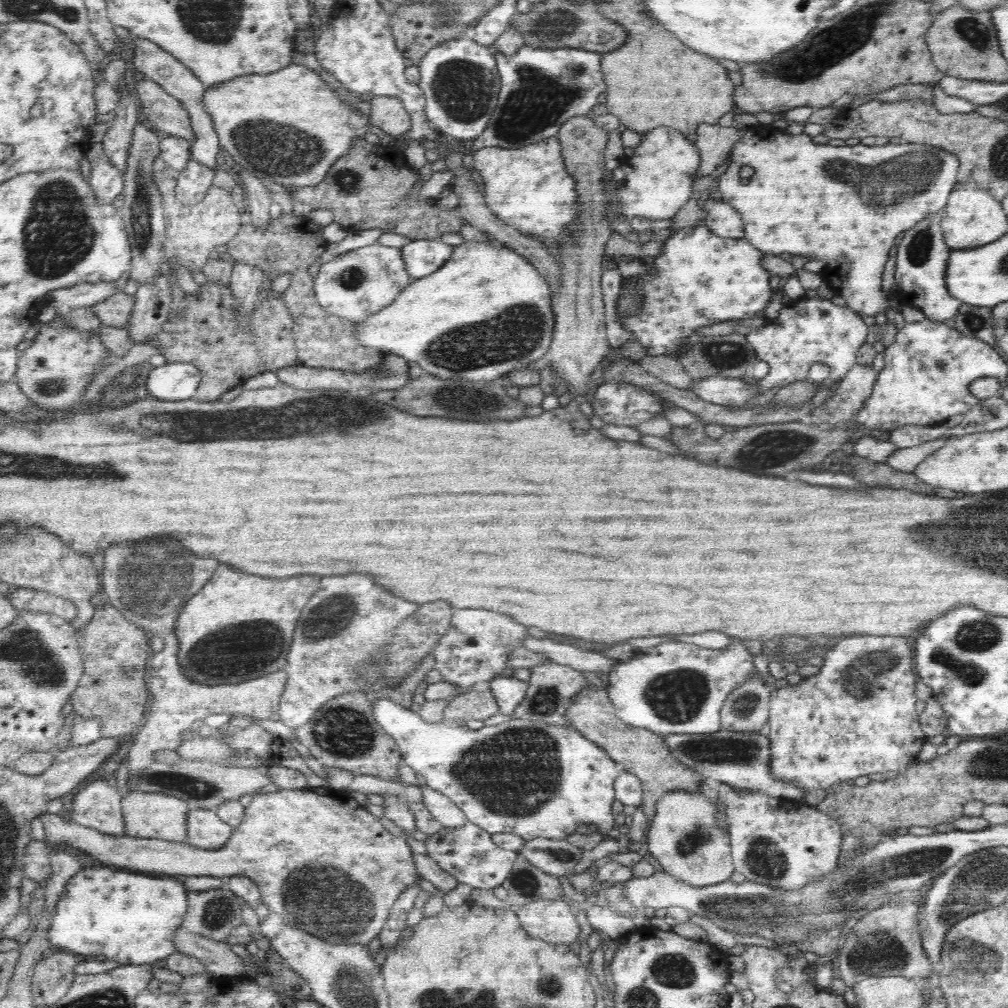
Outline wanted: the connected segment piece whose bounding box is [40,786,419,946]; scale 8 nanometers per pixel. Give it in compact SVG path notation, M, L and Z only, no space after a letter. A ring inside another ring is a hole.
M306 787L280 789L271 793L256 793L245 801L244 816L230 840L216 850L206 850L187 842L170 842L162 839L136 838L128 835L102 834L86 828L66 816L43 811L40 816L45 830L44 842L48 845L70 845L77 854L88 854L104 866L138 870L148 874L176 876L246 876L256 883L262 902L267 909L280 914L287 926L304 930L321 940L333 944L361 944L367 946L380 934L390 908L409 888L416 884L418 871L406 835L390 832L380 819L374 817L366 806L350 797L350 793L337 787Z

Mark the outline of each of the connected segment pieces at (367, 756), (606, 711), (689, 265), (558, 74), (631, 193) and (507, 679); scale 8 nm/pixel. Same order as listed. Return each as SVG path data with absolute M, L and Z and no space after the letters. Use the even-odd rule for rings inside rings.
M433 653L427 655L417 669L394 690L357 691L329 700L314 714L310 722L295 728L299 742L310 751L310 756L318 759L327 768L340 768L354 775L368 774L387 781L400 782L398 764L402 757L394 738L384 732L376 722L372 714L374 702L389 698L402 708L410 708L418 685L425 681L425 675L432 670L435 670Z
M590 686L582 690L580 695L572 698L572 704L566 708L565 717L572 728L591 740L594 745L604 749L612 761L623 764L626 771L635 774L646 788L649 788L650 792L648 789L644 792L646 800L652 800L652 804L644 804L644 814L648 822L654 818L656 800L664 793L674 792L674 790L701 792L698 786L708 779L689 766L677 762L662 735L622 722L622 719L616 716L606 689Z
M698 224L682 228L663 242L660 256L654 260L654 272L645 272L639 276L624 278L627 284L637 286L641 292L642 306L631 315L618 316L621 325L633 334L633 338L642 344L650 356L674 356L684 352L682 346L688 344L688 336L692 336L698 328L712 326L724 320L740 320L763 316L764 308L772 300L775 290L770 287L770 271L764 270L760 260L764 254L756 250L745 238L722 238L714 234L706 225Z
M493 44L489 48L497 62L501 89L488 127L474 139L471 149L464 152L463 168L468 171L474 162L472 154L480 148L520 149L557 137L566 120L591 115L592 108L598 104L598 96L606 92L600 53L579 48L548 50L524 45L512 56L506 56L497 52Z
M656 127L656 130L650 130L640 135L644 136L642 143L636 149L633 149L633 154L625 158L621 166L612 170L612 183L616 187L614 197L620 201L618 212L628 222L632 216L640 216L650 220L672 219L693 194L692 183L697 176L700 164L702 164L700 150L695 143L690 143L684 135L670 127Z
M511 674L494 678L491 681L491 692L498 703L499 712L507 717L513 718L513 712L524 700L529 685L522 680L517 680Z

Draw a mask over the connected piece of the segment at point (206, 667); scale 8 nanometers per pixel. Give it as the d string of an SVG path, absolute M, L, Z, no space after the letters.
M220 564L214 578L187 601L176 622L184 677L204 685L230 685L284 669L304 604L318 588L318 576L274 580L240 574Z

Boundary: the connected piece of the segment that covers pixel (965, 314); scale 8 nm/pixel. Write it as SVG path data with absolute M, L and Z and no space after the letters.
M962 303L958 316L954 318L954 324L956 330L967 337L979 338L989 345L995 343L992 307Z

